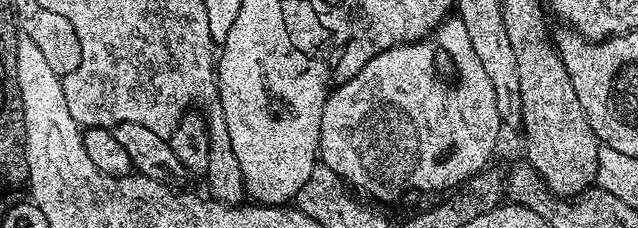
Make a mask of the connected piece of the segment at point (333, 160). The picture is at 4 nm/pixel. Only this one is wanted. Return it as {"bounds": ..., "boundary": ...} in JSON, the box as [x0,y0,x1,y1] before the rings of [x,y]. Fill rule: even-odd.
{"bounds":[319,17,502,199],"boundary":[[[459,17],[445,19],[429,38],[421,42],[404,43],[401,47],[374,56],[354,78],[345,79],[339,85],[329,90],[328,100],[322,109],[319,158],[328,167],[334,167],[345,184],[353,183],[354,186],[369,191],[376,199],[392,199],[403,191],[440,191],[443,187],[455,189],[489,166],[488,158],[496,147],[496,138],[499,137],[500,131],[502,132],[502,120],[498,105],[494,101],[494,85],[490,85],[490,77],[486,77],[482,61],[478,61],[478,53],[474,53],[474,45],[470,45],[466,25],[462,25]]]}

